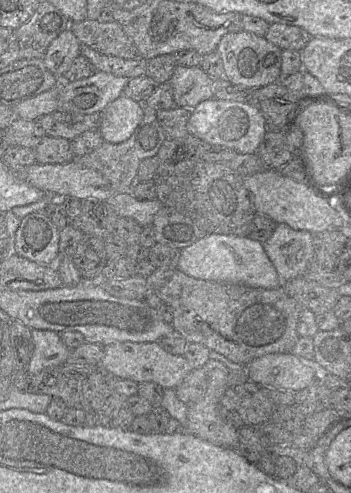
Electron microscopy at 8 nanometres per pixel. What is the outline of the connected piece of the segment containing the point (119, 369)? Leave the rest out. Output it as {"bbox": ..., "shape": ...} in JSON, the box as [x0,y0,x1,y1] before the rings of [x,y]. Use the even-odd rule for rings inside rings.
{"bbox":[101,342,193,389],"shape":[[[116,342],[104,346],[101,367],[117,379],[129,379],[137,383],[154,382],[163,389],[176,389],[193,369],[184,355],[167,352],[159,342]]]}

